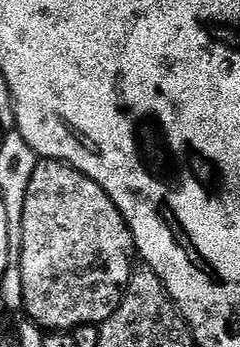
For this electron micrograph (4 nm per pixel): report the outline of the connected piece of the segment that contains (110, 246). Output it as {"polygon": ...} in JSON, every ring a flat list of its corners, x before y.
{"polygon":[[39,159,36,170,32,170,32,182,28,182,28,194,20,202,20,208,22,208,22,253,18,252,16,257,20,264,20,277,23,278,22,308,25,315,43,330,73,330,82,324,101,326,120,306,122,295,125,294,130,281,130,273,136,264,134,239,126,219,120,214,120,210,116,210,112,198,108,198,108,194,104,194,102,187,92,182,92,178,76,171,70,164,64,164,61,160]]}

